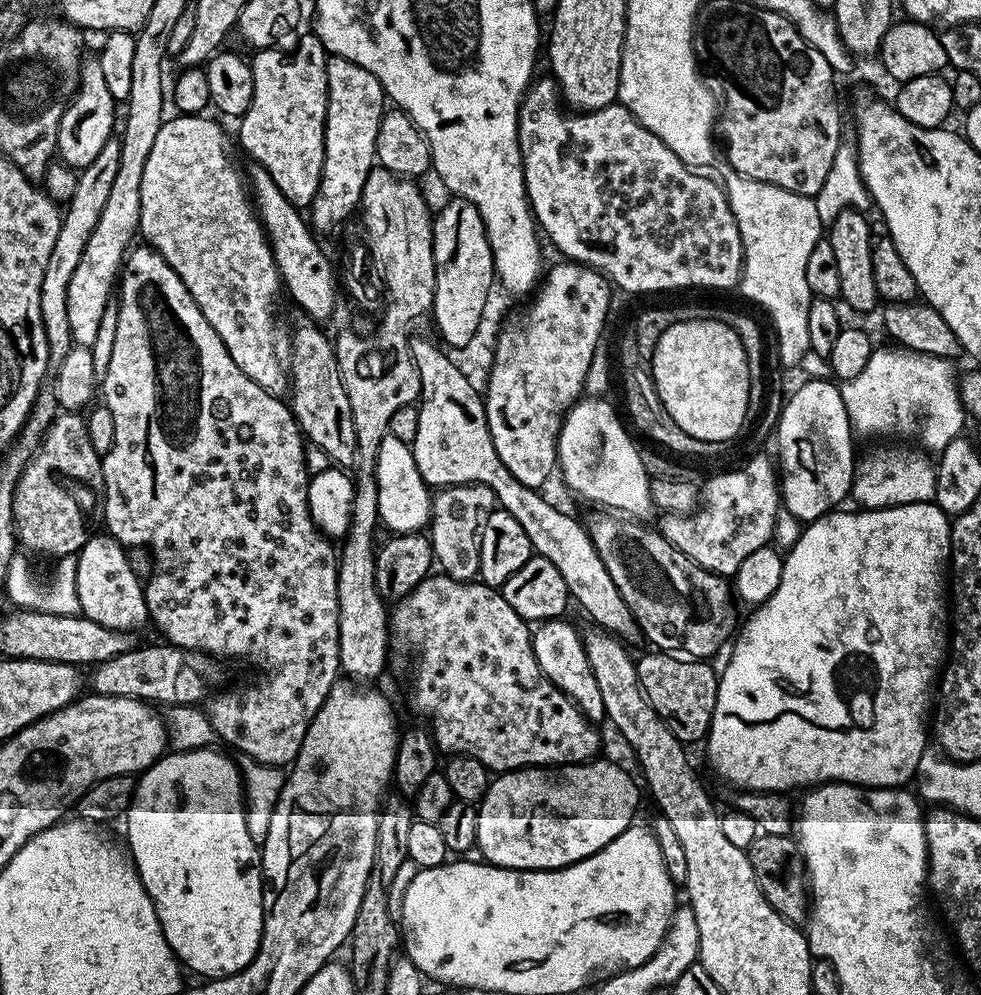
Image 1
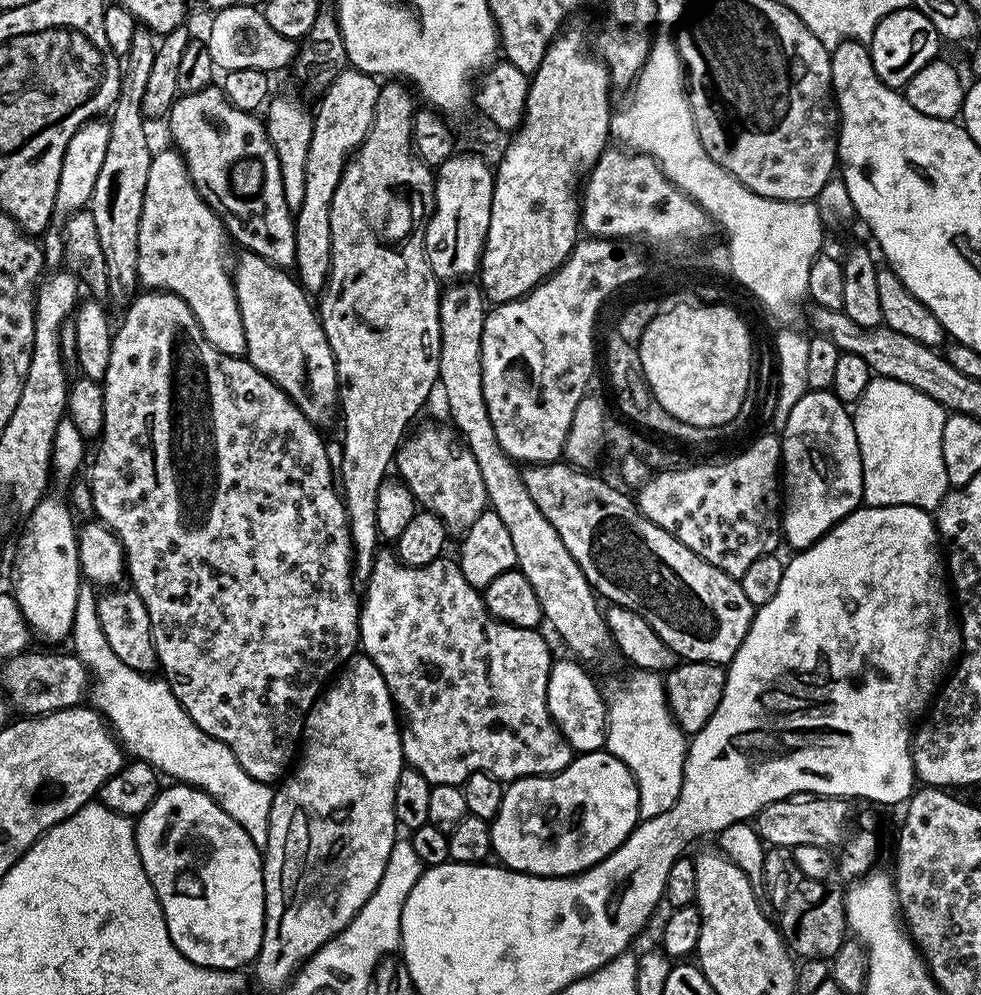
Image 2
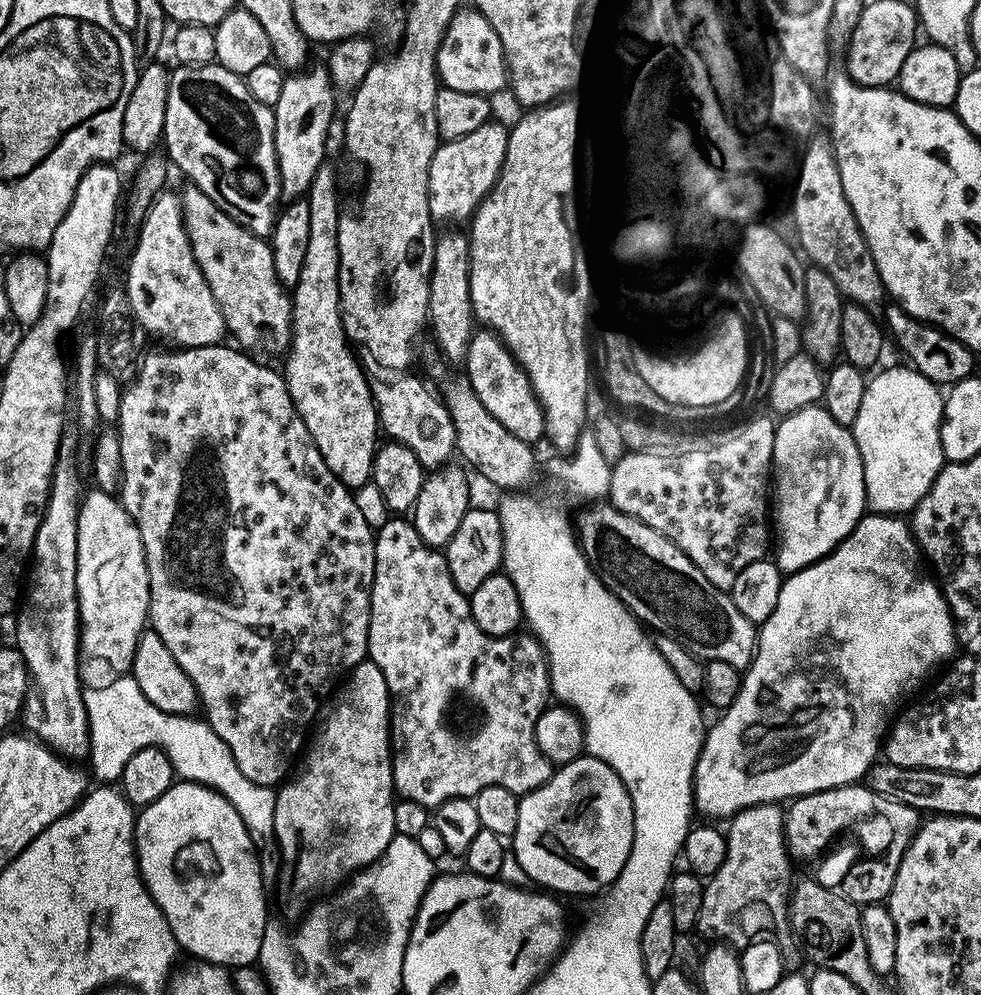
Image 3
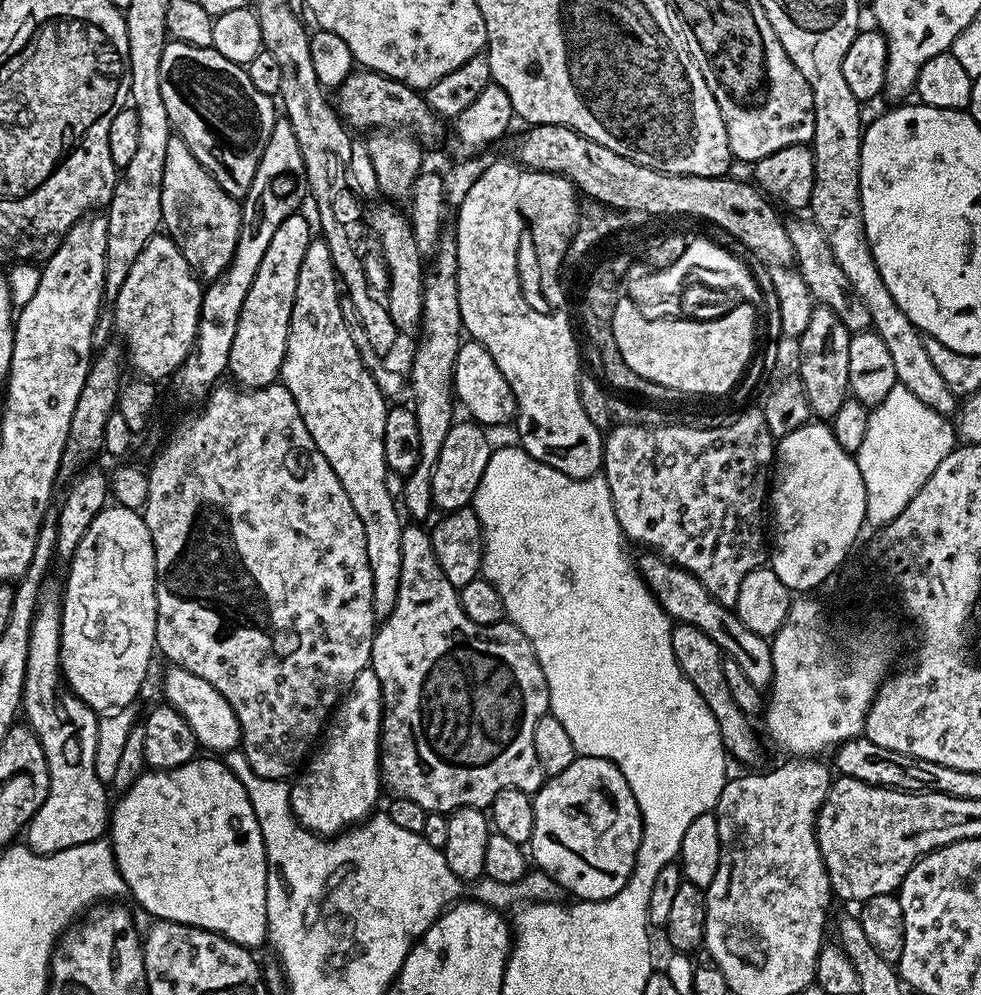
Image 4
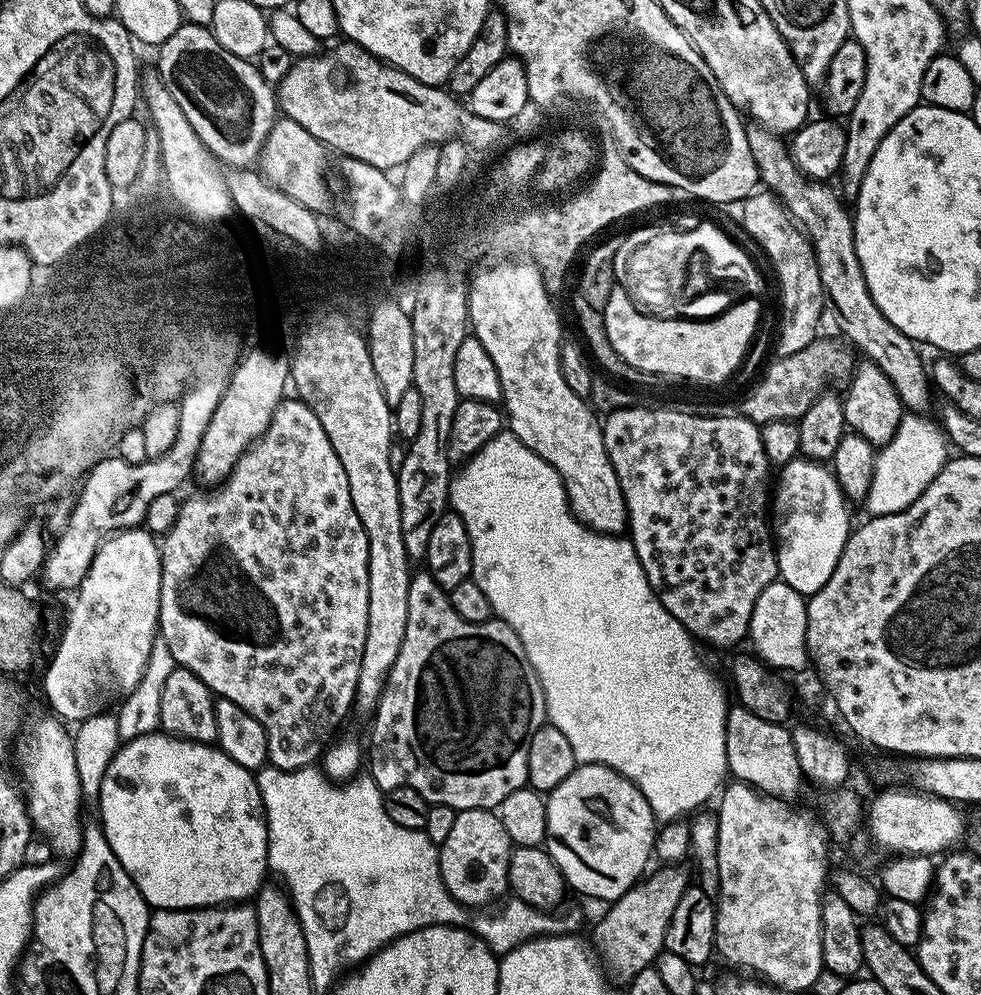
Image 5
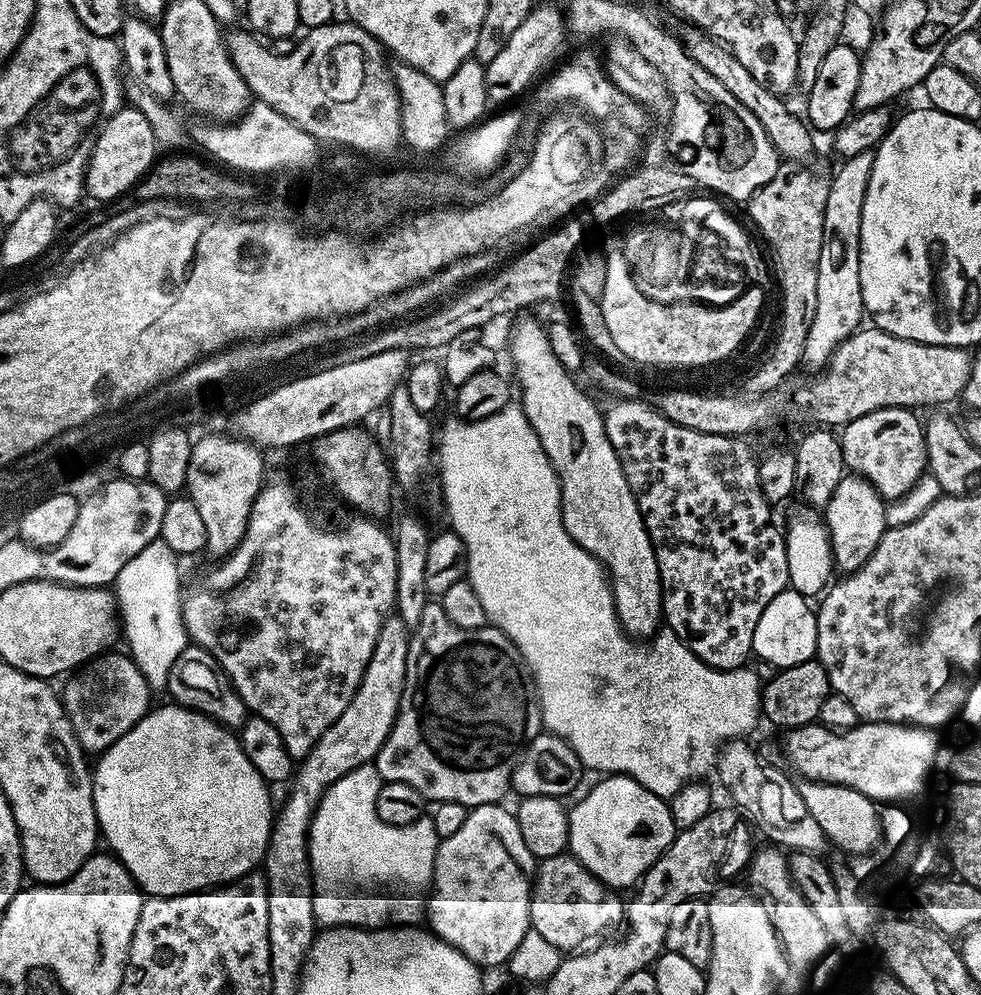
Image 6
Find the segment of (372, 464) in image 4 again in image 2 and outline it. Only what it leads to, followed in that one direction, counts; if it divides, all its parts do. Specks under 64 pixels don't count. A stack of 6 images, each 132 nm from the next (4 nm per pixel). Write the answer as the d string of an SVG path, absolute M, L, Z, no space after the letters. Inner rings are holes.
M347 67L339 72L319 97L320 105L314 108L310 150L306 154L306 191L302 206L294 214L296 226L295 275L304 291L316 294L328 283L328 271L332 261L330 246L330 202L334 202L334 190L348 165L348 159L359 148L372 125L381 85L377 77L367 76L357 68Z

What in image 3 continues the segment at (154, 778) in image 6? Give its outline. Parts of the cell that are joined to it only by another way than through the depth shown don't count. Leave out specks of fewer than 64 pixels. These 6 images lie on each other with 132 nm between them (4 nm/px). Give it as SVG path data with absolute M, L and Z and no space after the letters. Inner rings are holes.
M176 782L158 802L139 809L136 818L136 861L140 877L149 894L158 902L170 922L176 943L200 962L219 964L229 969L247 968L260 959L264 927L270 923L264 901L266 881L260 874L258 849L238 818L238 810L222 794L195 782Z

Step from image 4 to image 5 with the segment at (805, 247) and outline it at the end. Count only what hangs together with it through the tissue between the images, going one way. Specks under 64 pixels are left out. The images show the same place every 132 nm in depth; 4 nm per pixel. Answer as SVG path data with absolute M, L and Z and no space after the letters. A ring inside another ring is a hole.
M753 127L748 133L750 150L754 154L754 162L760 171L760 184L767 191L779 198L793 220L804 230L812 244L818 262L818 274L822 278L824 295L827 303L836 311L836 320L840 323L839 335L857 353L865 352L867 359L878 366L886 378L894 386L901 404L912 414L924 414L932 404L934 385L930 379L930 368L920 357L917 341L911 340L878 306L874 306L874 298L870 298L870 290L866 286L866 278L862 274L862 266L858 262L856 243L852 222L853 213L844 209L845 201L831 187L831 183L823 180L811 180L794 162L789 145L783 135L771 128Z

